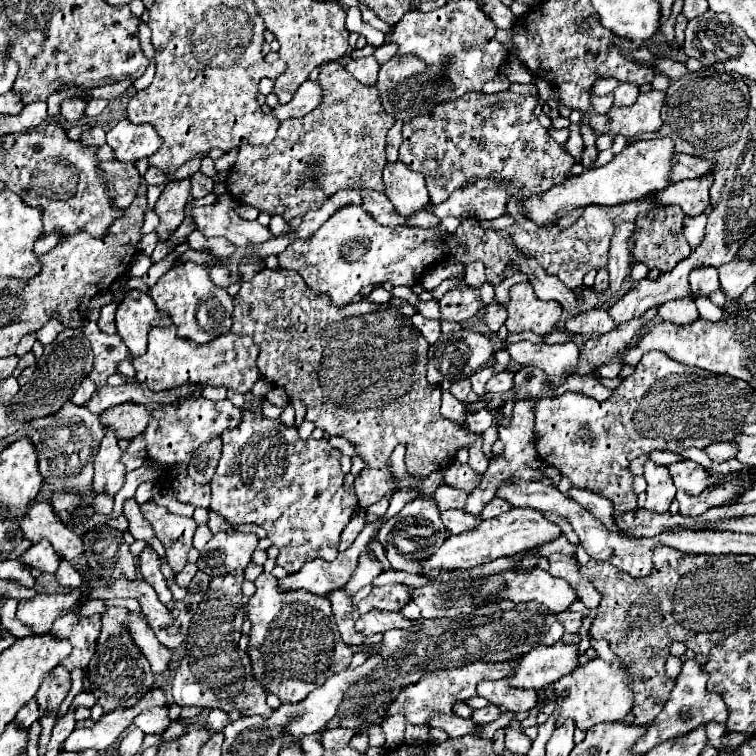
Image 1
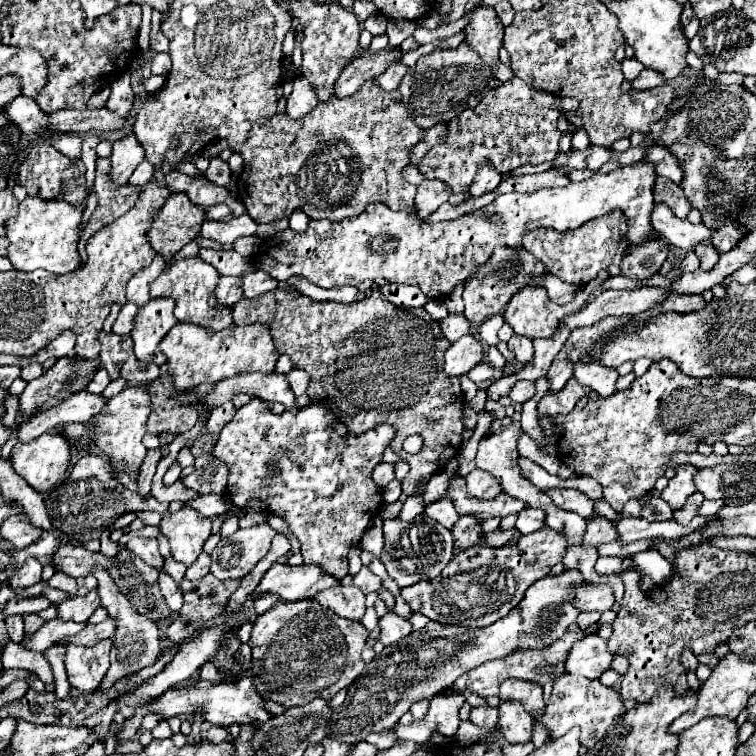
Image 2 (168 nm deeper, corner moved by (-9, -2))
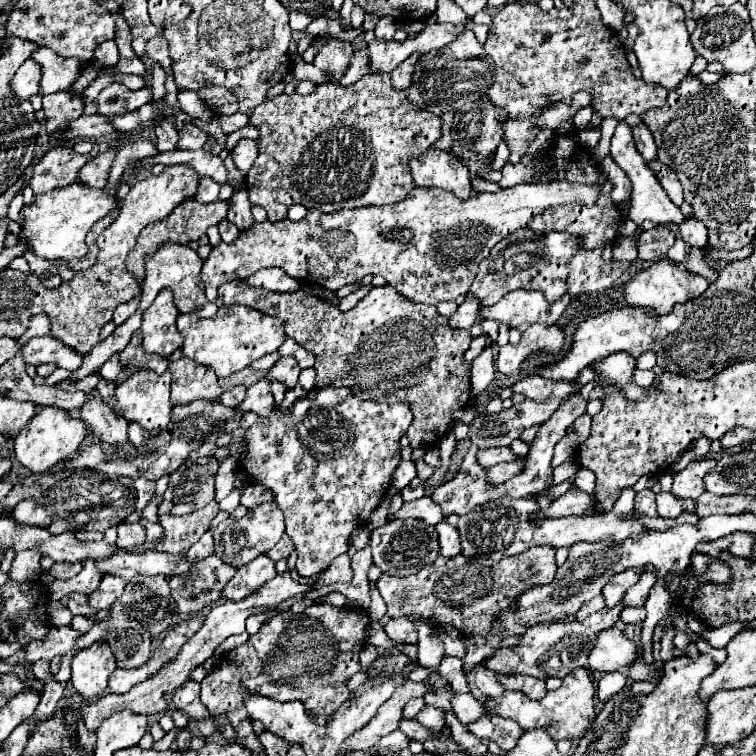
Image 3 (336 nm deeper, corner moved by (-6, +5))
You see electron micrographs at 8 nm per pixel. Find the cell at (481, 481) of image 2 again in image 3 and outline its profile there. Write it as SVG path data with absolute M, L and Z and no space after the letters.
M524 459L516 461L516 463L498 463L498 465L492 465L492 467L486 467L484 473L486 473L486 481L492 483L492 485L502 485L504 481L508 481L510 477L514 477L524 465Z

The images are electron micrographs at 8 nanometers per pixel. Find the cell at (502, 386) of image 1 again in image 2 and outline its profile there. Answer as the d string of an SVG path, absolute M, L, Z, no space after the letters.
M521 380L521 382L517 382L515 386L513 386L513 390L511 390L511 394L509 394L509 398L513 400L513 402L527 402L527 400L531 400L535 396L535 382L529 382L529 380Z

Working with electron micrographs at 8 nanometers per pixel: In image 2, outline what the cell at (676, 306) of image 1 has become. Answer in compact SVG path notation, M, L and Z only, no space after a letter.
M669 294L661 304L659 304L659 310L661 312L681 312L681 314L687 314L687 312L697 312L705 306L705 298L701 294Z

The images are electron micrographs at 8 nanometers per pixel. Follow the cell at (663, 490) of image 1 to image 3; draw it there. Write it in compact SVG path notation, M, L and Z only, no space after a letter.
M704 459L704 461L690 461L682 471L674 475L674 485L672 485L672 495L680 499L696 499L700 497L704 489L702 477L716 465L714 459Z

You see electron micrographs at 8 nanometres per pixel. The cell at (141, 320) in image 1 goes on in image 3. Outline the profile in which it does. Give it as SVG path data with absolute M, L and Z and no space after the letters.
M164 289L158 293L154 303L142 313L142 349L168 357L182 345L182 335L176 329L178 309L172 301L172 291Z

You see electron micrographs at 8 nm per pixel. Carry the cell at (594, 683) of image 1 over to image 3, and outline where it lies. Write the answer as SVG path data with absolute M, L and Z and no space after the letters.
M582 667L574 669L574 673L570 673L570 677L562 681L560 689L548 691L540 701L532 701L526 693L520 691L506 691L496 699L488 699L486 707L488 713L512 719L522 725L522 729L546 729L554 741L580 739L596 719L596 685L590 679L590 673Z

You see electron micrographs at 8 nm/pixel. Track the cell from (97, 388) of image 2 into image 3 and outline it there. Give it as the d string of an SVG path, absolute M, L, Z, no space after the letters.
M114 355L114 357L110 357L102 367L100 367L100 377L102 379L106 379L106 381L114 381L116 377L118 377L118 373L120 373L120 363L118 363L118 355Z

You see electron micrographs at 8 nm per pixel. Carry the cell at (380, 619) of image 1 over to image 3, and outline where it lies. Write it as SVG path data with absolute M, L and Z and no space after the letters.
M408 617L390 619L390 621L384 625L384 631L386 631L386 635L388 635L392 641L406 641L406 643L416 643L416 641L418 641L418 637L416 637L416 627L414 627L414 623L412 623Z

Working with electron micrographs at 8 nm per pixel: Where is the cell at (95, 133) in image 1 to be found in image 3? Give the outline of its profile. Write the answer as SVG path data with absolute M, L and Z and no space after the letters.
M72 183L62 189L52 189L50 193L42 193L34 197L32 205L24 205L20 211L22 225L20 225L20 241L26 241L28 249L42 257L42 259L78 259L84 257L88 247L84 243L84 237L88 229L108 215L118 205L118 199L108 197L104 189L90 189L88 185Z

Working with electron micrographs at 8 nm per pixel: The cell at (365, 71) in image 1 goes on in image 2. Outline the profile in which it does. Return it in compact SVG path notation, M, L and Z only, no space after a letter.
M395 64L393 68L389 68L389 72L381 74L375 82L381 84L381 88L385 88L387 92L391 92L391 90L397 90L397 88L399 88L399 84L401 84L401 80L403 80L403 76L405 76L407 72L409 72L409 66L405 66L405 64Z

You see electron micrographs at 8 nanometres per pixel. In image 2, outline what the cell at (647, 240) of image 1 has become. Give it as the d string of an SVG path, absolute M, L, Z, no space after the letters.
M655 184L653 192L655 192L655 200L669 204L669 208L673 210L673 214L677 218L687 218L691 204L687 202L681 186L677 186L677 184Z

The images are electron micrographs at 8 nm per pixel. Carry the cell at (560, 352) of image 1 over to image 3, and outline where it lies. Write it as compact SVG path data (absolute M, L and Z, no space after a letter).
M612 353L610 357L602 357L602 361L596 361L598 365L596 375L604 381L614 383L628 399L644 399L646 391L630 381L634 371L634 357L628 353Z

